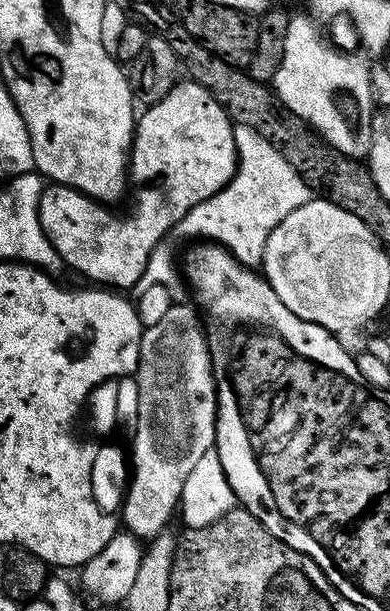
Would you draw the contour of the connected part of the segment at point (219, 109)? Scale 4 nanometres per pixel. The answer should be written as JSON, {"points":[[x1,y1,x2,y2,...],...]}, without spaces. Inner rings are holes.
{"points":[[177,81,170,89,170,93,166,93,166,97,162,97,162,101,153,103,143,108,142,114,136,119,136,134,132,136,132,150,130,152,130,183,136,186,136,200,132,203,128,215,124,215,119,219,112,212,111,206,105,205,90,195,83,195,77,191,75,187,66,187,63,185,48,185,40,194,40,204,38,205,38,217,42,229,48,234,48,239,54,245,54,249,62,258,69,268,73,267,76,271,81,271,88,279,93,279,93,284,103,285,108,289,124,289,120,287,136,287,140,282,142,273,148,264,148,258,152,256,154,248,161,246,164,234,168,230,175,228,182,217,186,217,186,213,190,209,194,209,194,205,198,205,202,201,206,201,210,197,214,197,214,193,218,193,227,183,232,180,236,172,236,127,232,119,228,116,226,108,221,105,218,100,211,95,208,90,198,83,191,81]]}

